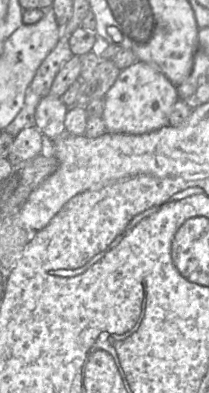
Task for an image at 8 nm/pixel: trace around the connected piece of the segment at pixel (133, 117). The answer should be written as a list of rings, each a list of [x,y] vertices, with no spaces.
[[[137,61],[122,70],[104,96],[104,119],[107,132],[141,135],[169,126],[169,116],[178,100],[177,86],[152,65]]]

